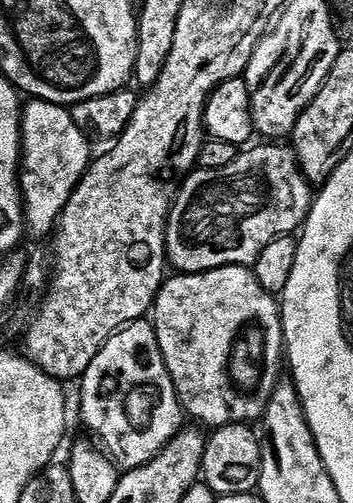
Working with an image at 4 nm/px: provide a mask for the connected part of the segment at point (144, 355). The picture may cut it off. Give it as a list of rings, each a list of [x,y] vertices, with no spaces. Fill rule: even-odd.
[[[150,320],[130,321],[121,326],[112,337],[105,339],[97,355],[93,355],[78,385],[79,417],[89,432],[99,436],[98,444],[120,470],[126,471],[153,459],[153,455],[157,455],[168,439],[181,428],[181,410],[173,379],[165,367],[165,359],[157,343],[155,326]]]

